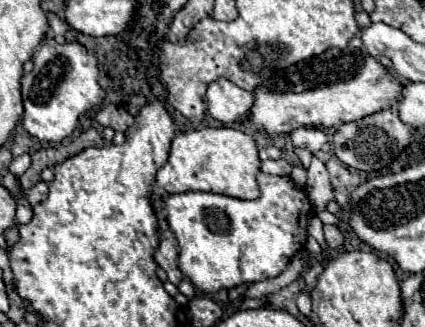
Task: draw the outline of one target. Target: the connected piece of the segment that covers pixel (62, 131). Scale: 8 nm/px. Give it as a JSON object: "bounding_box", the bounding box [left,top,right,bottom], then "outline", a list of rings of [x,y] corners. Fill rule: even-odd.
{"bounding_box":[21,38,105,144],"outline":[[[47,38],[33,54],[33,64],[35,68],[21,78],[25,108],[21,124],[31,136],[59,144],[73,134],[83,114],[97,110],[105,100],[105,90],[99,84],[97,60],[93,52],[87,52],[85,46],[77,42],[59,44]]]}

